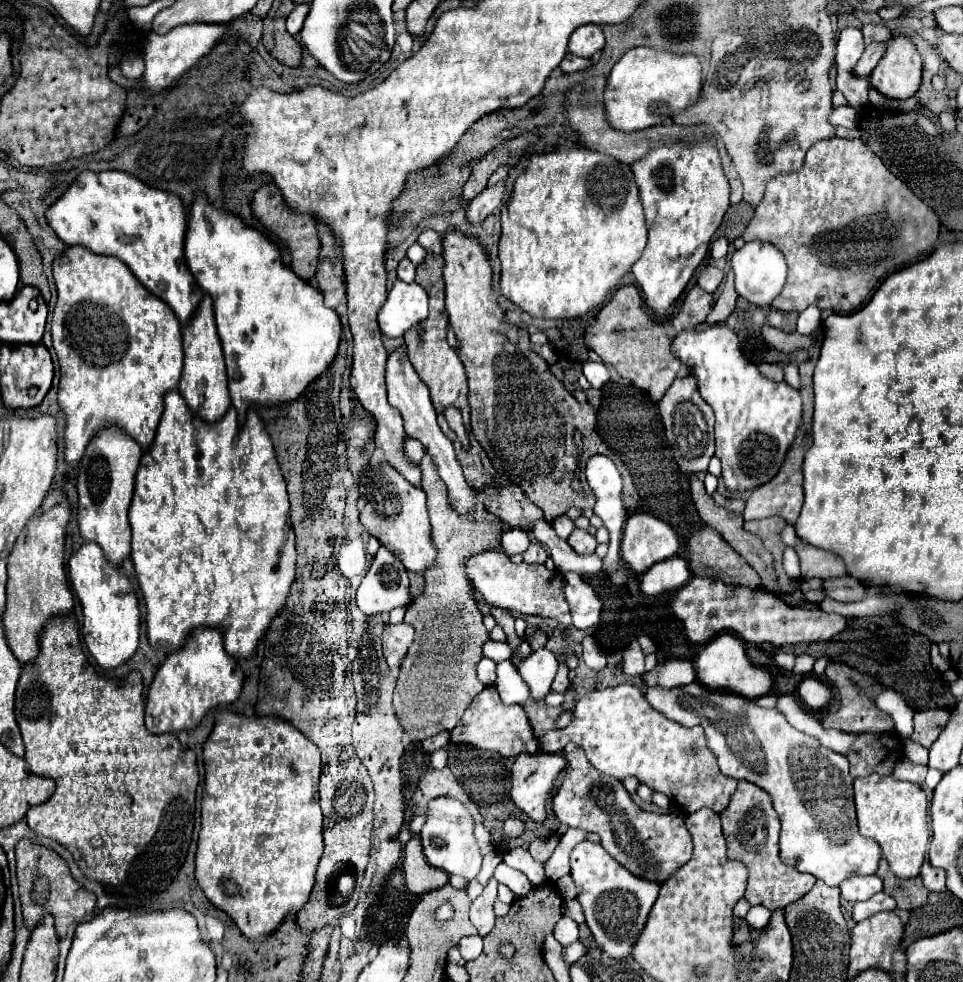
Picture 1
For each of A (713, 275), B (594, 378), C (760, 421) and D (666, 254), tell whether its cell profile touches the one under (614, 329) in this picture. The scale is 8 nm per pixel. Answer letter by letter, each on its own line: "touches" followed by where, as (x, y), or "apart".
A: touches (704, 289)
B: touches (603, 361)
C: touches (675, 354)
D: touches (641, 296)

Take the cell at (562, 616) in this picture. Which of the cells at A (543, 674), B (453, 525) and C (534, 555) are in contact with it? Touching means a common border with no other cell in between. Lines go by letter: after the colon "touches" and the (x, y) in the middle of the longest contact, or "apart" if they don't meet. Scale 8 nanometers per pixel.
A: apart
B: touches (467, 560)
C: touches (532, 563)

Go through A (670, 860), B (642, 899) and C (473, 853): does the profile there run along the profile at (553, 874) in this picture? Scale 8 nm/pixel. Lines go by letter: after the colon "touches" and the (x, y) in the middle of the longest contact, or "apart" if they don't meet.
A: touches (579, 828)
B: touches (571, 852)
C: apart

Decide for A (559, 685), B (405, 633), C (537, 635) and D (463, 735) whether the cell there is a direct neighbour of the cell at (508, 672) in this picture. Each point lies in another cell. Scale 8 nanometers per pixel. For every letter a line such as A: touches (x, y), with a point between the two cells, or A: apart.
A: apart
B: apart
C: apart
D: touches (503, 701)

